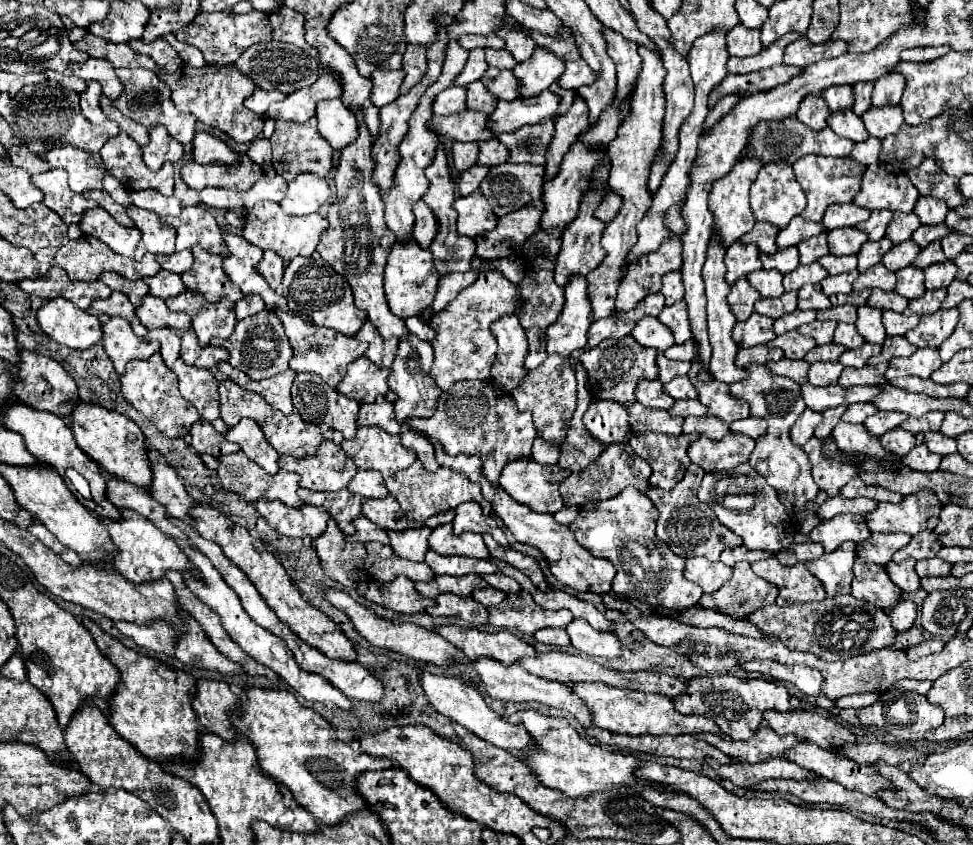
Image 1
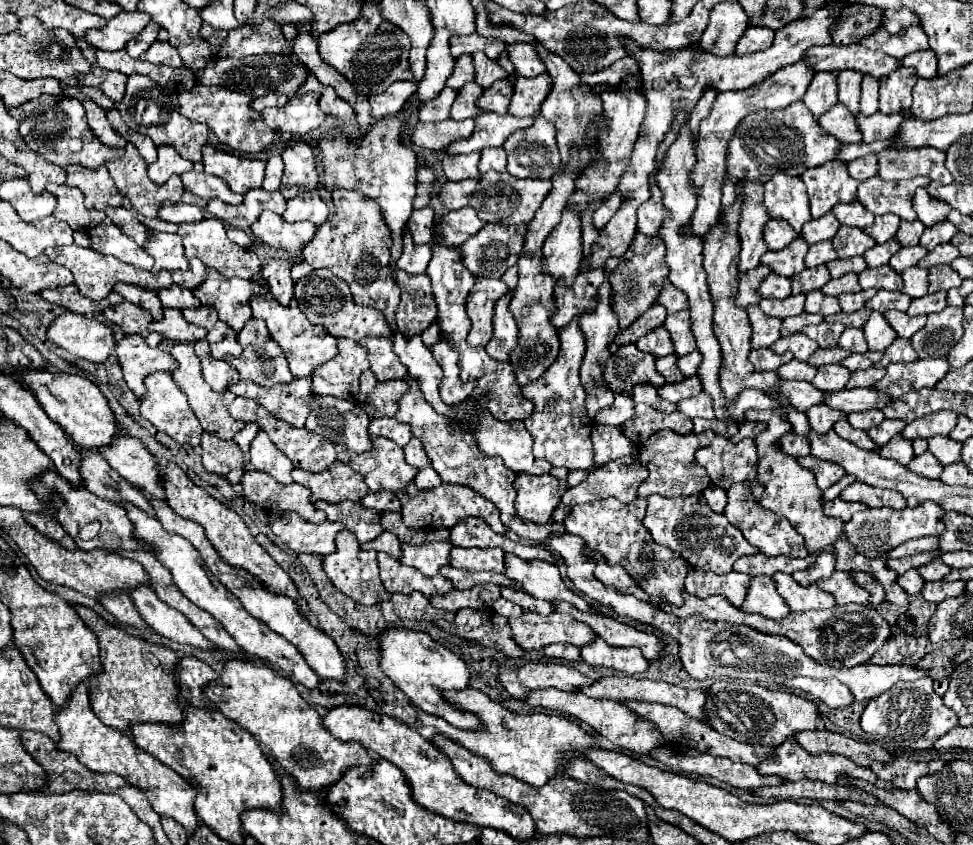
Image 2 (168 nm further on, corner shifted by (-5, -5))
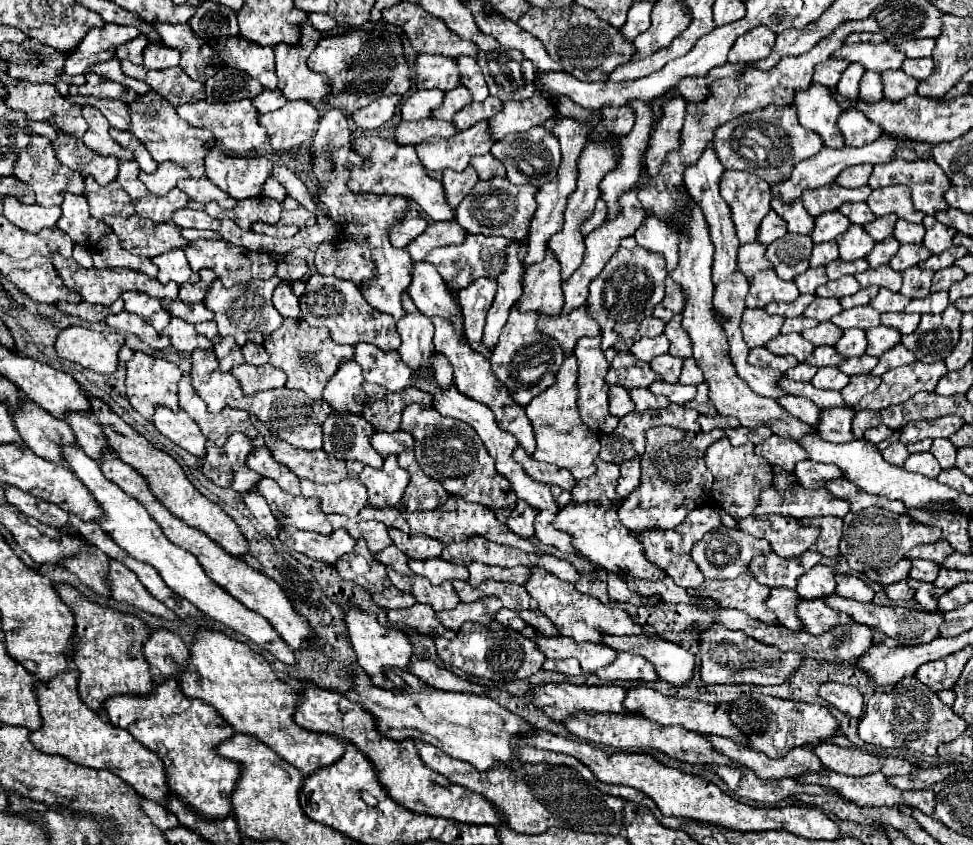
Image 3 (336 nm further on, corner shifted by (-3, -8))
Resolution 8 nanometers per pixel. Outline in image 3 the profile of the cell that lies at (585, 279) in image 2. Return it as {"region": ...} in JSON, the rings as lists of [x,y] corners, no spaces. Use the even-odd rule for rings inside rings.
{"region":[[[576,308],[568,316],[540,316],[538,332],[556,338],[566,356],[574,352],[574,346],[582,336],[600,336],[600,328],[586,316],[586,308]]]}

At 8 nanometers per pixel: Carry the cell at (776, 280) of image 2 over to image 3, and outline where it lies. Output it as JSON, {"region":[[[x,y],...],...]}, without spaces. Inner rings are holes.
{"region":[[[772,268],[760,270],[750,280],[750,292],[746,296],[748,308],[764,308],[770,302],[794,302],[800,296],[794,282],[780,280]]]}

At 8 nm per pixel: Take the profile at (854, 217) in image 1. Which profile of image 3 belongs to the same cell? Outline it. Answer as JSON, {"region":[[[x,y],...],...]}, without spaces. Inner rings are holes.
{"region":[[[844,202],[838,208],[846,218],[850,218],[852,224],[868,224],[872,222],[876,216],[870,212],[870,206],[866,202]]]}

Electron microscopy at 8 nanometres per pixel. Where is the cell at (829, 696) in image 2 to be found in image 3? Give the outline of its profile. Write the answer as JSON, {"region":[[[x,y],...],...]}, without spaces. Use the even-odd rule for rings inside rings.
{"region":[[[822,684],[820,686],[820,696],[836,706],[838,710],[842,710],[844,714],[852,716],[852,718],[862,718],[864,714],[864,698],[860,694],[858,688],[854,686],[842,686],[842,684]]]}

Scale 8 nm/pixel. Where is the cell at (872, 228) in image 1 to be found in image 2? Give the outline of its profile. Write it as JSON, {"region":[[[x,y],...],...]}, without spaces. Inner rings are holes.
{"region":[[[888,213],[888,215],[878,215],[874,225],[864,229],[870,237],[876,239],[876,243],[886,243],[888,239],[892,239],[898,231],[898,223],[900,223],[900,217],[896,217],[894,213]]]}

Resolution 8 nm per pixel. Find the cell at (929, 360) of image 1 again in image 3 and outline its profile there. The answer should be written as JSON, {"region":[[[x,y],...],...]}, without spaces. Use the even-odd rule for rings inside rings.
{"region":[[[912,362],[900,368],[894,368],[882,376],[882,384],[872,392],[866,394],[854,410],[884,410],[892,404],[902,404],[904,400],[912,398],[916,392],[926,390],[934,392],[938,380],[946,374],[944,362],[924,364],[924,362]]]}

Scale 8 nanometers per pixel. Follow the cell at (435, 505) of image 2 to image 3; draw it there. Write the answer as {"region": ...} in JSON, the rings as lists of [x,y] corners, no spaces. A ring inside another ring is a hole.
{"region":[[[450,496],[450,500],[442,506],[436,508],[434,512],[402,512],[406,516],[406,522],[410,524],[411,534],[426,534],[430,538],[440,540],[442,544],[452,544],[452,542],[462,542],[464,538],[470,536],[484,536],[490,542],[496,544],[504,544],[504,546],[512,546],[524,552],[534,552],[534,554],[542,554],[530,540],[520,538],[518,534],[510,532],[510,528],[506,528],[506,524],[498,522],[494,512],[490,512],[488,508],[482,508],[482,504],[472,504],[466,502],[458,496]]]}

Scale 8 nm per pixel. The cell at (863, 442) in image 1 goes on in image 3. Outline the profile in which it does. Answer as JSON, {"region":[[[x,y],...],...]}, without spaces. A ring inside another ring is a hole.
{"region":[[[850,406],[824,408],[820,412],[820,420],[818,420],[818,434],[824,440],[836,442],[836,444],[846,442],[846,440],[854,440],[852,418],[854,418],[854,410]]]}

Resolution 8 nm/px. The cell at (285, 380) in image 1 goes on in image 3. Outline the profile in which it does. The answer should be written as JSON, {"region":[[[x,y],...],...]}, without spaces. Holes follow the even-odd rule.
{"region":[[[288,388],[262,392],[262,396],[244,396],[237,403],[230,402],[230,406],[242,408],[250,414],[254,414],[270,430],[270,434],[282,438],[284,442],[288,442],[296,448],[304,448],[304,450],[322,448],[322,424],[332,414],[332,408],[324,400],[310,400],[310,396],[306,396],[306,392],[288,390]]]}

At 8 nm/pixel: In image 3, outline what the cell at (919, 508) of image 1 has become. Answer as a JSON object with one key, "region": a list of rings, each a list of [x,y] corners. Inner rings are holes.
{"region":[[[866,508],[862,512],[848,512],[844,516],[844,536],[840,540],[840,554],[846,558],[852,570],[864,572],[866,568],[890,568],[902,558],[906,552],[918,544],[934,544],[942,532],[938,528],[926,528],[906,514],[894,514],[880,508]]]}

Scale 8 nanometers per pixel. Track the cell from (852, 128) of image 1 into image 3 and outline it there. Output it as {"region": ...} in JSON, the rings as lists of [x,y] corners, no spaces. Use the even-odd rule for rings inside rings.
{"region":[[[810,84],[794,92],[792,106],[798,112],[798,122],[816,134],[820,134],[824,146],[842,148],[842,136],[838,136],[836,120],[842,114],[842,108],[830,100],[830,92],[822,84]]]}

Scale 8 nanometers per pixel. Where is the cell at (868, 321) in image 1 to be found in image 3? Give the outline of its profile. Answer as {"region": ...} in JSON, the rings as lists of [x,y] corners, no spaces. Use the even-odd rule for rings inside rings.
{"region":[[[888,326],[870,328],[870,330],[866,330],[866,336],[868,336],[866,354],[868,356],[876,356],[876,358],[880,358],[890,348],[894,348],[902,338],[902,334],[896,328],[888,328]]]}

